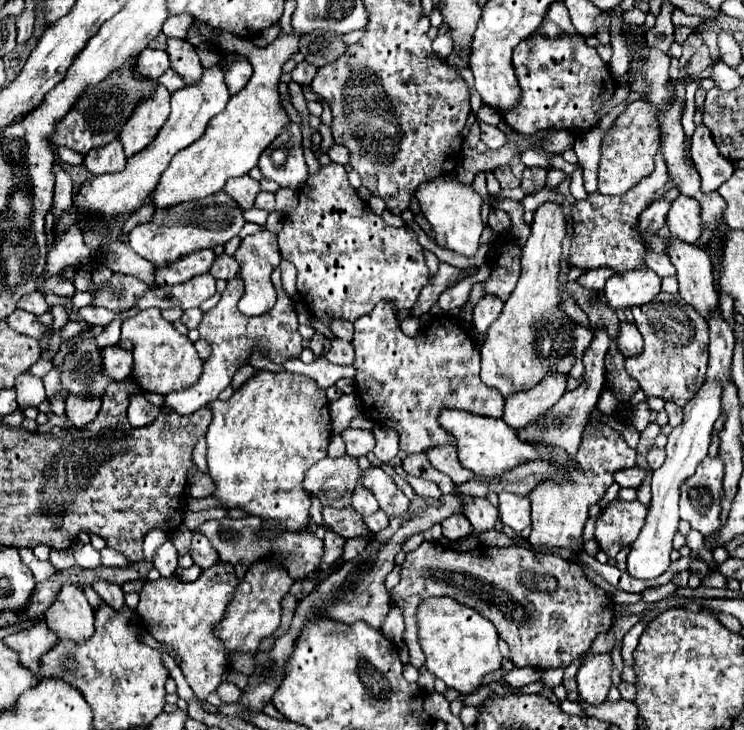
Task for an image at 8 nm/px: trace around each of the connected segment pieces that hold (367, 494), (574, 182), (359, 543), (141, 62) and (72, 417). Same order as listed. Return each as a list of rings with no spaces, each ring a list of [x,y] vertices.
[[[360,480],[356,484],[356,488],[352,490],[352,506],[362,516],[368,516],[368,514],[372,514],[372,512],[378,510],[378,502],[376,502],[374,494]]]
[[[576,168],[574,172],[572,172],[574,176],[572,176],[572,180],[570,180],[570,192],[572,192],[572,196],[576,198],[576,200],[582,200],[582,198],[586,198],[586,190],[584,190],[584,186],[582,186],[582,168]]]
[[[356,536],[352,540],[346,540],[344,544],[344,560],[352,560],[354,556],[358,556],[362,552],[362,548],[368,544],[368,538],[366,536]]]
[[[146,48],[140,56],[138,56],[138,64],[136,64],[136,70],[140,76],[144,78],[160,78],[166,70],[170,68],[170,60],[166,56],[164,50],[152,50],[152,48]]]
[[[70,394],[66,398],[66,416],[72,422],[72,426],[82,428],[100,410],[100,398],[98,396],[84,396],[84,394]]]

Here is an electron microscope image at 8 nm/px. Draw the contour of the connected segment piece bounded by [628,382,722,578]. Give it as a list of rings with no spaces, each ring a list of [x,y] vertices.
[[[704,382],[704,386],[696,392],[696,396],[682,408],[684,410],[682,424],[678,424],[668,436],[666,460],[658,470],[652,472],[652,478],[650,478],[652,502],[650,502],[650,510],[646,516],[646,524],[628,554],[628,574],[634,578],[656,578],[662,572],[666,572],[670,566],[672,538],[680,522],[678,518],[680,486],[684,480],[688,480],[696,472],[696,466],[708,454],[712,426],[716,418],[720,416],[720,394],[722,394],[722,388],[718,388],[718,384]]]

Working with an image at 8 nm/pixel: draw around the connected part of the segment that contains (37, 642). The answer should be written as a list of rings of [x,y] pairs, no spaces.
[[[38,622],[28,630],[10,634],[4,644],[18,652],[20,664],[28,668],[36,678],[42,678],[42,656],[58,642],[58,636],[46,628],[46,622]]]

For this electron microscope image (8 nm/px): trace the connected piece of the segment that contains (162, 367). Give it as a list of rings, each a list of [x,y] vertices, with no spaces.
[[[146,308],[140,314],[126,318],[121,325],[120,339],[128,339],[134,344],[132,378],[146,392],[166,396],[192,386],[200,378],[203,361],[198,358],[194,344],[186,336],[178,334],[174,326],[160,316],[158,308]]]

